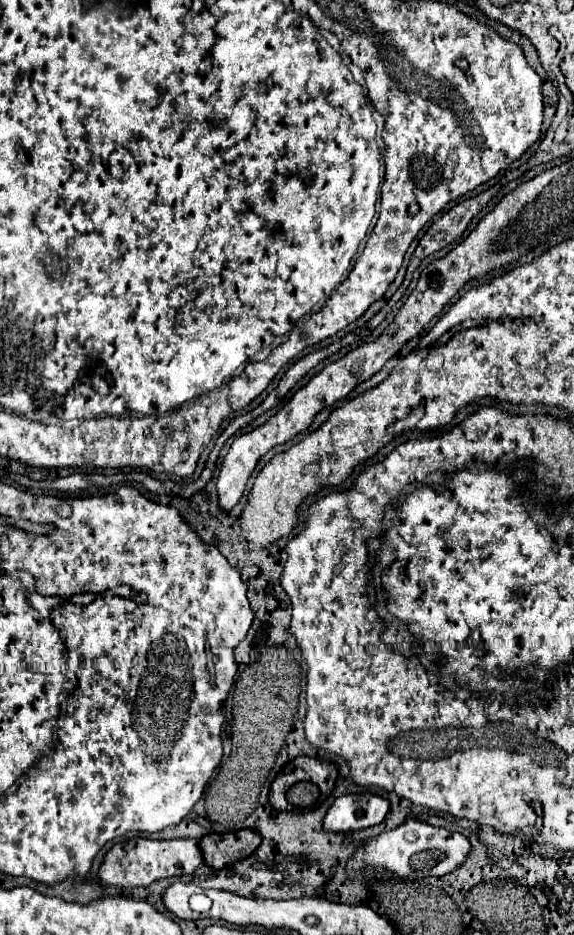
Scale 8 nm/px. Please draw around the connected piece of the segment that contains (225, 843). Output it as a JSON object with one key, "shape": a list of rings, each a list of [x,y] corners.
{"shape":[[[250,829],[236,833],[208,833],[198,843],[204,863],[212,869],[224,869],[228,865],[234,865],[234,861],[250,857],[258,845],[260,837]]]}

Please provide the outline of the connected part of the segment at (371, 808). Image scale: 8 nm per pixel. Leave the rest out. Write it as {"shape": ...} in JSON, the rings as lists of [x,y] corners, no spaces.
{"shape":[[[372,793],[338,797],[324,817],[324,831],[358,831],[384,821],[390,803]]]}

